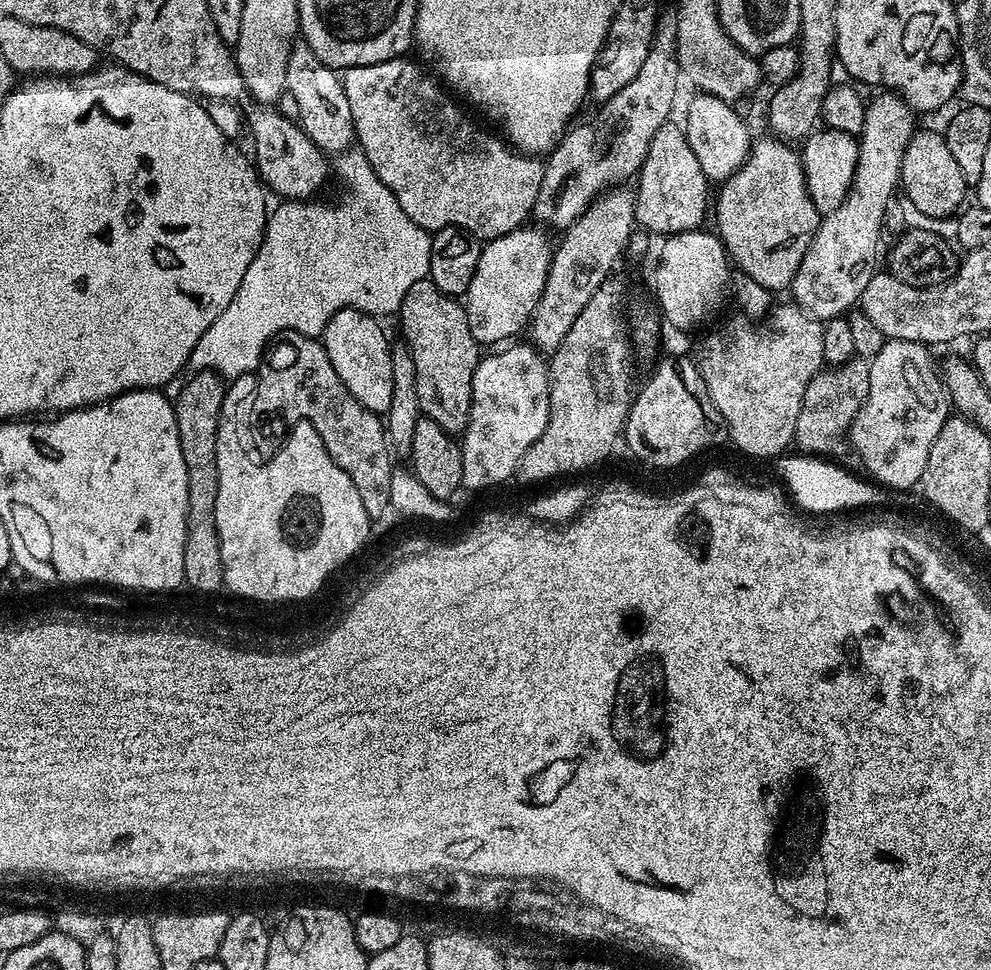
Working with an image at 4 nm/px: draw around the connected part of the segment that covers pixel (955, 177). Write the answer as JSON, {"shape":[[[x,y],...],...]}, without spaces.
{"shape":[[[943,131],[912,133],[910,142],[904,151],[900,167],[900,188],[908,195],[908,200],[924,216],[933,216],[940,220],[943,216],[959,213],[965,203],[964,195],[969,195],[970,186],[962,178],[962,169],[950,155],[950,146],[946,146]]]}

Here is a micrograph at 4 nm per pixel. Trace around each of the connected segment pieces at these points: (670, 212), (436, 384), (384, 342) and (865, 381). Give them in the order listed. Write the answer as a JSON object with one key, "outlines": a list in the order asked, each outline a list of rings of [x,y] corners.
{"outlines":[[[[679,123],[658,126],[658,134],[650,138],[650,150],[646,150],[635,184],[636,223],[645,233],[657,232],[658,237],[665,238],[679,232],[694,231],[703,225],[704,215],[707,212],[709,215],[710,181],[704,176]]],[[[431,278],[414,282],[406,290],[398,313],[400,328],[418,370],[418,402],[420,411],[438,422],[447,432],[463,433],[470,418],[474,370],[482,358],[481,345],[470,334],[463,303],[457,297],[442,294]]],[[[343,308],[330,318],[324,327],[322,343],[334,370],[338,370],[338,378],[366,406],[374,413],[387,414],[390,410],[390,398],[394,398],[394,378],[392,377],[392,350],[390,339],[380,329],[381,321],[367,312],[360,312],[357,308]]],[[[849,358],[845,364],[825,367],[806,386],[806,394],[802,398],[802,410],[798,410],[798,422],[796,423],[796,435],[794,444],[804,454],[828,454],[824,452],[836,452],[840,447],[845,447],[848,428],[854,422],[862,402],[866,402],[866,394],[870,390],[870,374],[868,373],[869,361],[867,359]]]]}

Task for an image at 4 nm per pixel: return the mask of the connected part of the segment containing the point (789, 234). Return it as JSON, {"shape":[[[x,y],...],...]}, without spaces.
{"shape":[[[779,138],[758,139],[751,145],[751,153],[744,164],[728,180],[719,185],[720,193],[714,196],[714,216],[716,227],[729,261],[739,271],[754,278],[762,286],[779,290],[791,285],[798,266],[802,266],[802,258],[810,246],[820,225],[822,214],[814,206],[804,181],[804,165],[799,151],[796,152],[791,143]]]}

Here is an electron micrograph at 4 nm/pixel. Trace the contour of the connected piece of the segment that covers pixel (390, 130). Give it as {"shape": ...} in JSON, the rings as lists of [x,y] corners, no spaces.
{"shape":[[[397,58],[374,66],[343,69],[342,79],[359,151],[370,162],[374,174],[378,174],[394,198],[398,198],[398,206],[402,206],[405,214],[420,228],[427,228],[429,233],[434,234],[439,228],[465,228],[484,242],[510,234],[527,221],[524,219],[532,216],[538,190],[542,190],[545,161],[525,154],[499,135],[491,136],[486,129],[479,128],[435,79],[432,81],[414,61],[408,59]]]}

